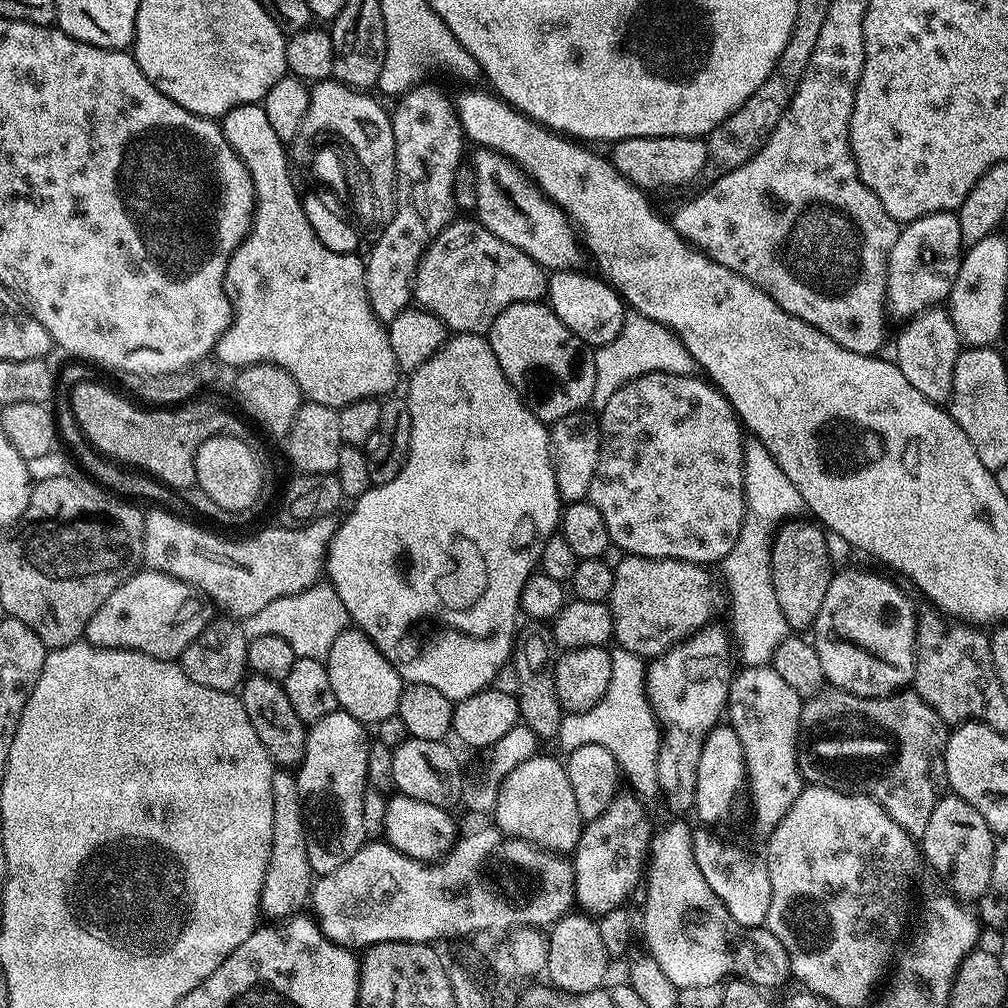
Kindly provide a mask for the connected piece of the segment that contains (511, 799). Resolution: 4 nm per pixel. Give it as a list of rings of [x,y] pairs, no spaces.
[[[537,754],[520,766],[514,766],[500,784],[495,827],[506,836],[514,836],[527,844],[535,844],[553,854],[571,854],[578,846],[582,821],[578,814],[578,802],[570,786],[567,767],[552,756]]]

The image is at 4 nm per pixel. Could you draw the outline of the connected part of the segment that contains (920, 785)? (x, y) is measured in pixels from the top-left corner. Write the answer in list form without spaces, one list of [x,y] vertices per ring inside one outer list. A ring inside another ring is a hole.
[[[822,690],[817,696],[809,696],[803,701],[800,709],[800,727],[804,733],[802,736],[803,743],[808,743],[808,748],[801,747],[798,752],[801,773],[808,772],[811,783],[831,785],[832,780],[832,764],[836,767],[835,783],[840,786],[847,786],[849,789],[855,790],[857,793],[868,796],[872,800],[877,800],[886,810],[886,814],[890,814],[890,818],[894,818],[894,822],[898,822],[898,826],[902,826],[902,830],[906,830],[913,838],[922,838],[926,834],[926,825],[930,823],[930,814],[934,814],[934,806],[940,800],[942,793],[945,791],[948,783],[948,775],[946,774],[946,746],[948,745],[949,729],[946,727],[944,720],[938,718],[938,714],[934,714],[934,710],[930,710],[930,706],[926,706],[926,702],[922,702],[922,698],[915,690],[901,690],[894,692],[890,696],[855,696],[849,692],[841,692],[839,690]]]

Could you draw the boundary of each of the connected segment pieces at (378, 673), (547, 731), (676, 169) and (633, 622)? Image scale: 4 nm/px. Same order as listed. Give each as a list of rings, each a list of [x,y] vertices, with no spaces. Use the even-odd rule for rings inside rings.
[[[357,628],[342,631],[334,640],[324,661],[337,705],[355,720],[374,726],[383,718],[397,715],[404,681],[393,664],[381,654],[364,632]]]
[[[528,622],[517,631],[512,646],[510,668],[516,672],[517,692],[515,698],[519,708],[519,719],[541,741],[559,737],[560,723],[564,721],[565,711],[560,707],[554,686],[558,649],[552,636],[551,627],[540,622]]]
[[[632,136],[629,140],[615,141],[611,148],[610,159],[618,174],[641,190],[682,188],[693,183],[708,168],[708,145],[703,139],[694,136]]]
[[[625,555],[614,570],[614,586],[606,601],[612,609],[612,635],[621,648],[641,658],[659,658],[673,644],[709,623],[712,588],[699,564],[670,558]]]

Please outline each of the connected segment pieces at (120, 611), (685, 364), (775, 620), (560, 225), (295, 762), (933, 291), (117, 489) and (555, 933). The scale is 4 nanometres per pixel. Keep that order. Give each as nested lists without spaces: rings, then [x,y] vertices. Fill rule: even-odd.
[[[137,570],[98,606],[98,614],[90,618],[83,639],[95,648],[141,652],[150,658],[176,662],[213,616],[213,605],[191,584],[165,572]]]
[[[640,312],[625,315],[622,330],[618,330],[618,338],[614,338],[614,342],[606,346],[595,349],[594,366],[596,377],[591,407],[596,410],[603,410],[606,402],[610,402],[610,394],[614,394],[614,390],[642,374],[678,372],[682,376],[691,376],[698,368],[690,350],[686,350],[686,346],[675,332],[671,332],[664,324],[646,318]]]
[[[752,438],[744,445],[744,502],[746,511],[744,525],[738,534],[738,542],[734,542],[734,550],[726,554],[722,562],[724,580],[728,583],[728,592],[732,595],[732,628],[734,642],[740,646],[740,656],[748,666],[764,666],[771,661],[774,650],[790,635],[786,618],[782,618],[782,610],[778,607],[778,598],[774,594],[772,581],[772,538],[781,524],[799,517],[805,511],[804,499],[798,490],[794,490],[794,482],[782,474],[782,466],[774,462],[770,450],[762,446],[759,440]]]
[[[477,147],[470,163],[477,174],[475,219],[486,226],[502,242],[518,246],[545,270],[572,270],[580,260],[581,241],[568,213],[545,195],[536,181],[509,156],[489,148]]]
[[[252,674],[240,685],[238,695],[242,706],[246,706],[250,726],[254,726],[262,746],[266,746],[266,754],[273,765],[289,770],[299,766],[306,750],[306,725],[302,718],[298,718],[294,706],[290,706],[283,683]]]
[[[955,211],[935,212],[905,223],[901,227],[898,242],[894,242],[894,250],[890,250],[888,259],[887,311],[891,315],[893,312],[896,316],[911,318],[943,305],[960,269],[964,247],[960,217]]]
[[[57,387],[54,393],[54,415],[56,417],[56,431],[62,444],[65,444],[65,446],[76,455],[77,462],[93,476],[89,477],[91,477],[99,487],[105,490],[111,490],[116,494],[127,494],[129,497],[145,496],[148,500],[157,500],[157,502],[160,503],[157,505],[159,505],[161,509],[171,512],[174,516],[188,518],[193,515],[194,511],[190,505],[183,500],[179,491],[169,488],[168,485],[160,483],[159,480],[147,474],[133,474],[131,471],[125,470],[119,463],[105,458],[89,444],[86,437],[84,437],[84,433],[81,432],[80,428],[76,425],[74,410],[72,409],[72,398],[67,387]]]
[[[569,914],[561,916],[551,925],[547,933],[548,953],[544,972],[553,989],[557,992],[568,992],[577,996],[590,990],[603,988],[608,976],[609,951],[603,946],[597,921],[591,915]],[[608,976],[608,977],[607,977]]]

